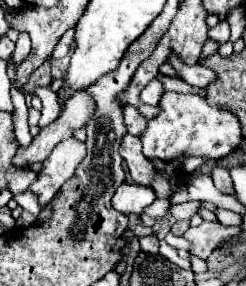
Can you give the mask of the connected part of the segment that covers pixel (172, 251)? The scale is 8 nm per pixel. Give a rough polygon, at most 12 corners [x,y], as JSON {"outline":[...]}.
{"outline":[[161,241],[159,255],[179,267],[189,269],[189,263],[179,259],[177,250]]}

